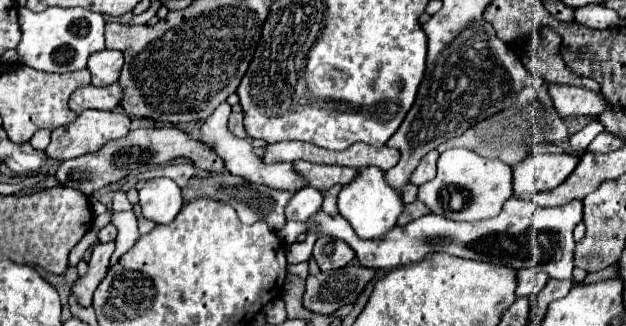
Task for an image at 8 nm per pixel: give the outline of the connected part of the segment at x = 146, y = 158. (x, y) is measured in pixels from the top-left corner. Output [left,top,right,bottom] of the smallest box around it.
[55,127,225,197]

